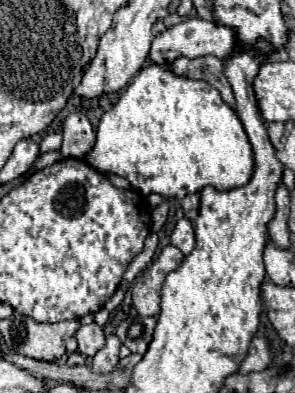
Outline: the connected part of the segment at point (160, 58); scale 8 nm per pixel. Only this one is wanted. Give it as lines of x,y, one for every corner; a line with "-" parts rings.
190,17
184,19
180,24
164,30
162,34
154,36
152,40
152,50
150,50
150,60
154,64
160,64
160,66
166,66
166,64
172,64
176,58
180,56
186,56
186,58
198,58
198,56
206,56
206,54
214,54
216,58
224,60
228,58
232,52
234,52
234,46
236,46
236,36
232,32
232,28
226,28
226,26
218,26
214,22
206,22
202,18

